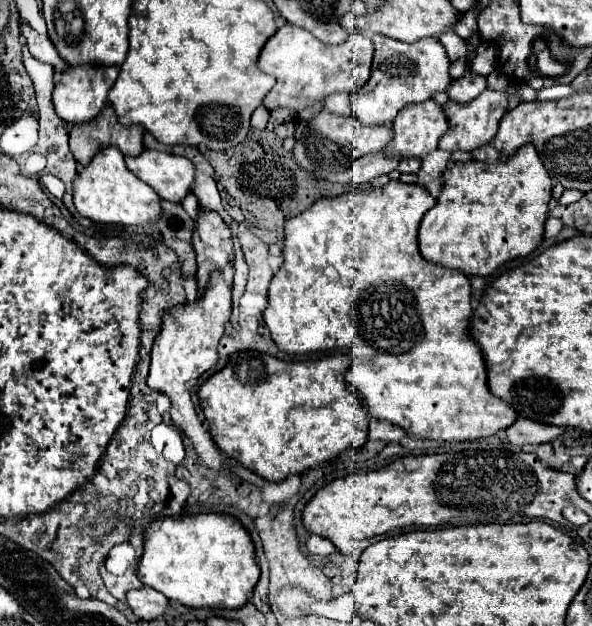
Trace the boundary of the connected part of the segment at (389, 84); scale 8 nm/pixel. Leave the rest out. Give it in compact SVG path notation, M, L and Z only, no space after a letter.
M380 33L374 35L374 61L370 81L358 89L358 93L350 95L352 111L364 125L372 123L390 123L398 115L398 111L408 103L422 103L430 99L434 91L446 91L450 85L450 59L442 43L434 37L426 41L416 41L414 45L404 41L394 41L390 37L382 37Z

